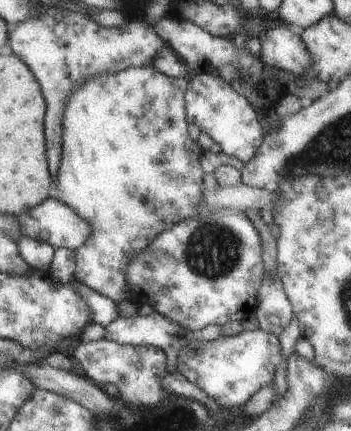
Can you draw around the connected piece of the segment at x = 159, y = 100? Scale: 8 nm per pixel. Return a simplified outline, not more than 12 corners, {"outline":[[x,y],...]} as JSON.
{"outline":[[147,64],[70,93],[58,201],[91,227],[74,278],[127,267],[202,206],[188,76]]}

